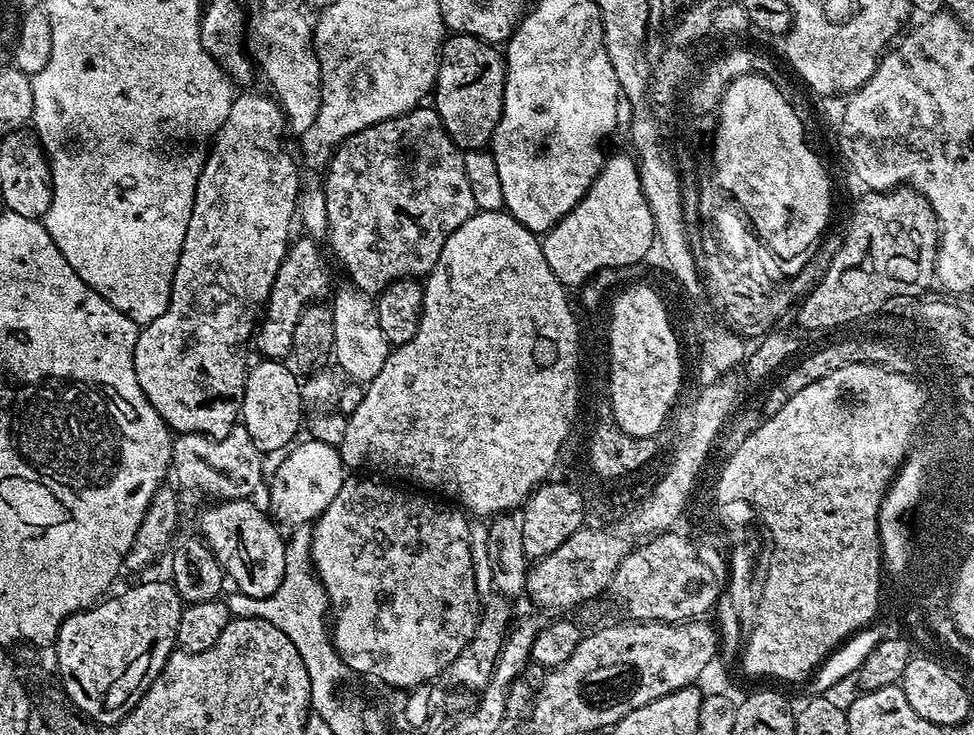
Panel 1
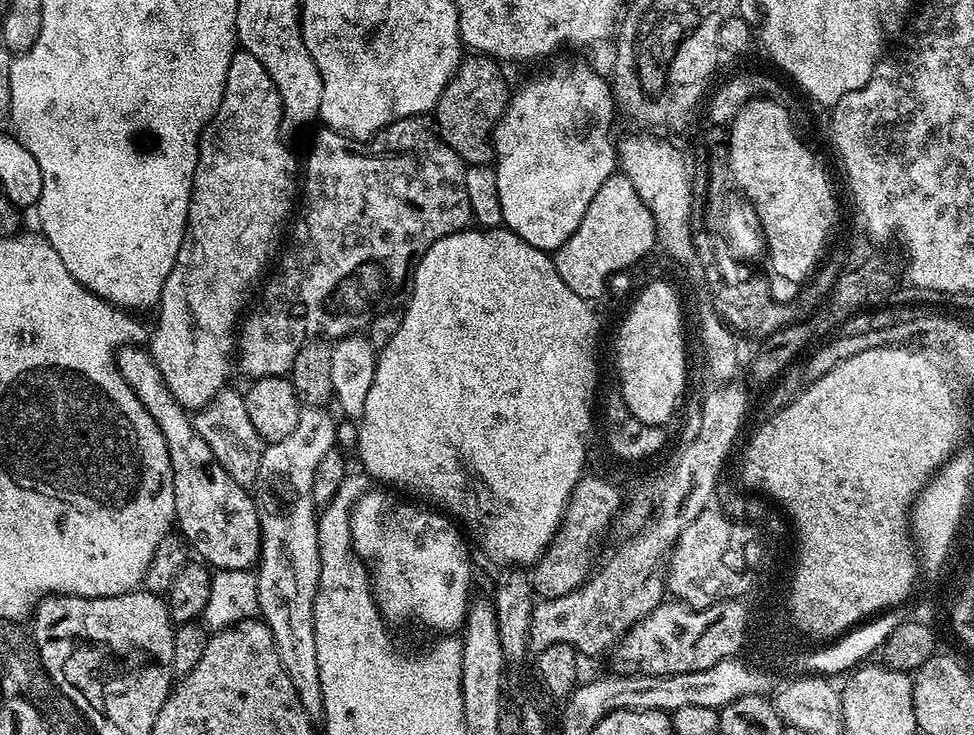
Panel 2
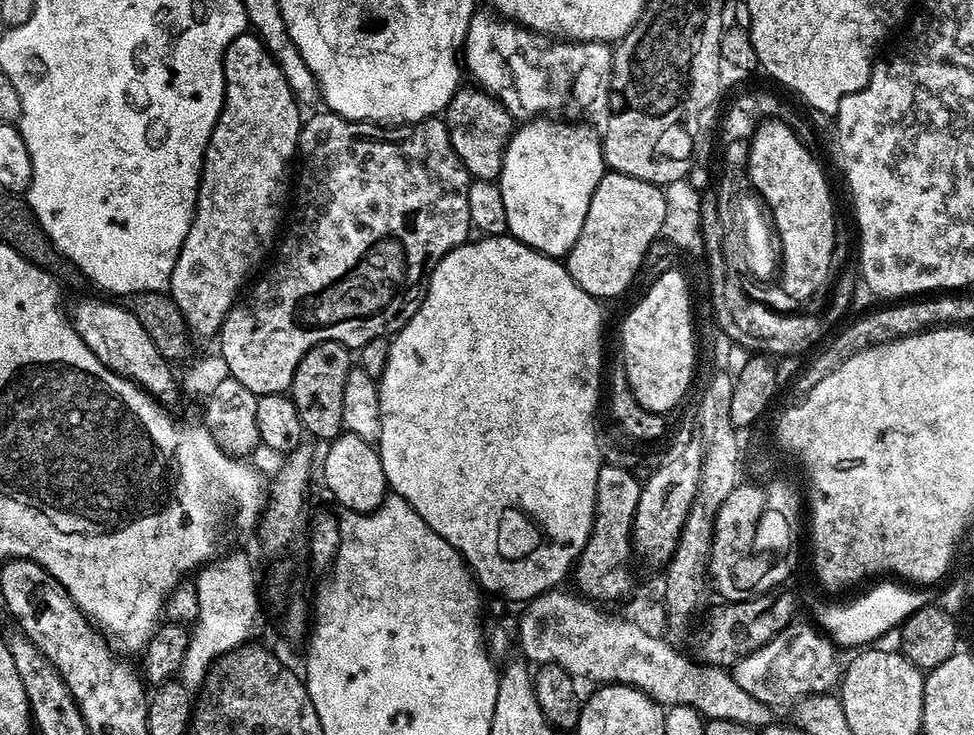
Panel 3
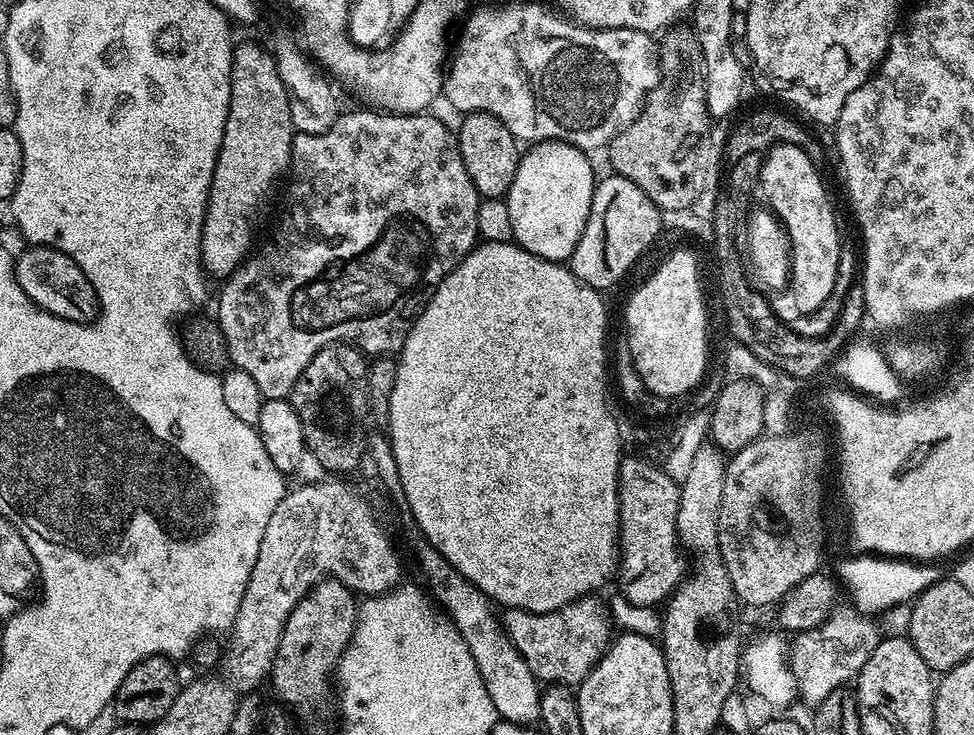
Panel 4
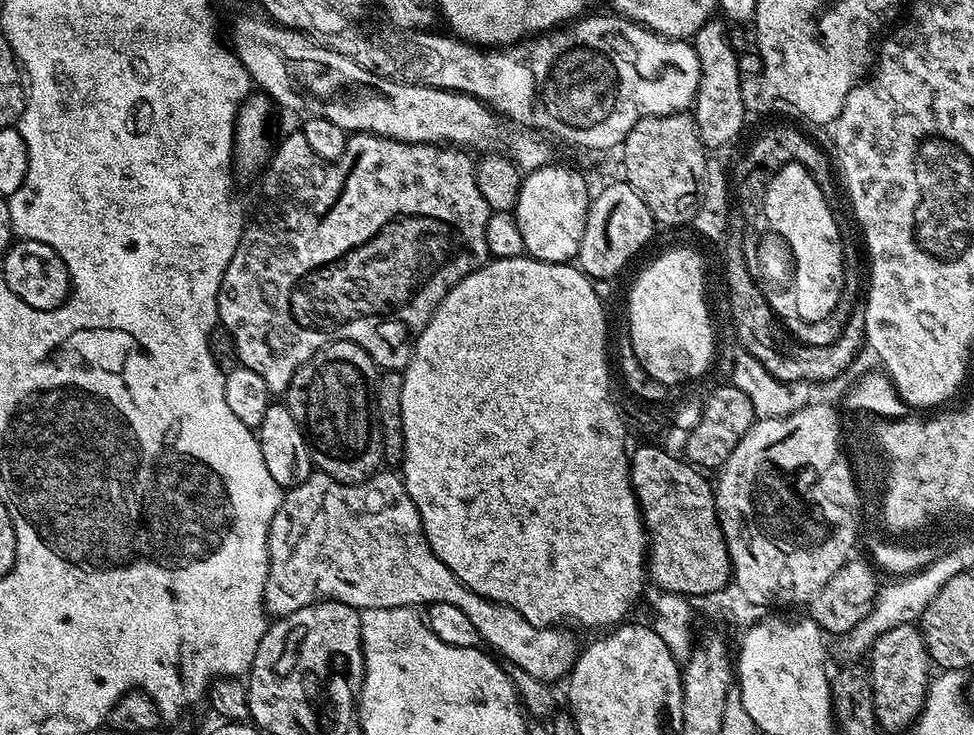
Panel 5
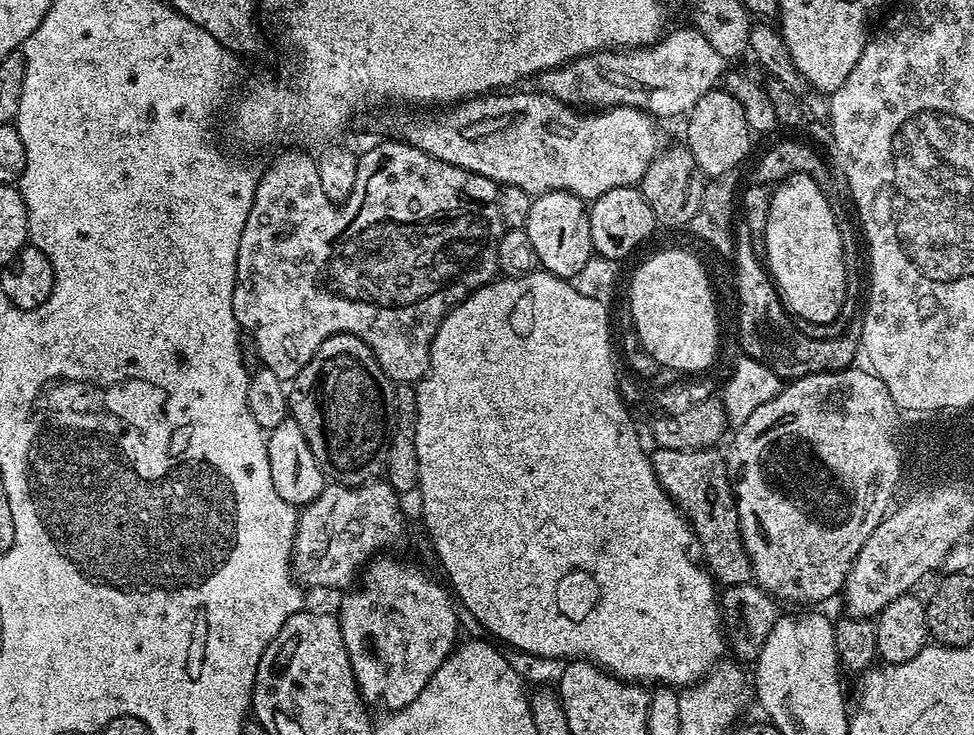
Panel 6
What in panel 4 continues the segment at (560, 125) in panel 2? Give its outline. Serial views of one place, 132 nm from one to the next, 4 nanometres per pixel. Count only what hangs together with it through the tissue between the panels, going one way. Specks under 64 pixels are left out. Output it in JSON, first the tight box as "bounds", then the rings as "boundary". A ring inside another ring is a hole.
{"bounds":[507,140,598,262],"boundary":[[[541,140],[533,143],[532,148],[523,153],[518,166],[518,174],[514,174],[514,182],[507,194],[510,222],[514,225],[513,241],[530,254],[543,260],[557,262],[571,261],[572,252],[582,238],[582,230],[590,214],[592,192],[598,180],[592,177],[592,164],[588,161],[589,153],[583,148],[576,148],[561,140]]]}

